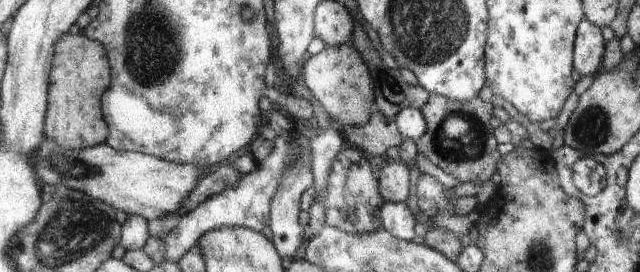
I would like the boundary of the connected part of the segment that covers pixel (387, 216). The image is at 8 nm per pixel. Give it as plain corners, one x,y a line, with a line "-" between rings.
384,201
380,210
380,218
386,231
403,241
413,240
415,220
413,220
413,214
407,208
406,202
391,204
389,201

